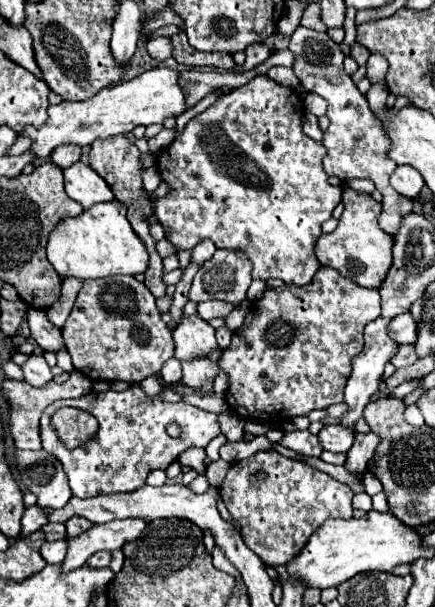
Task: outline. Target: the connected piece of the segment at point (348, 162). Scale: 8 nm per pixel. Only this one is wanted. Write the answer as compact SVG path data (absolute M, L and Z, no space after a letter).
M298 26L292 34L290 40L290 50L296 56L294 72L302 86L308 92L314 92L322 96L328 102L326 116L330 120L328 130L324 132L322 144L328 148L328 154L324 158L324 172L328 176L338 176L342 182L354 180L354 178L368 178L376 184L376 190L382 194L382 212L378 216L378 224L384 232L390 236L396 236L400 228L400 220L412 212L414 200L400 196L392 186L390 186L390 174L394 172L396 164L388 158L388 136L384 136L376 116L368 108L368 102L364 94L356 88L352 78L344 72L344 54L340 46L328 38L324 32L316 32L304 26Z

